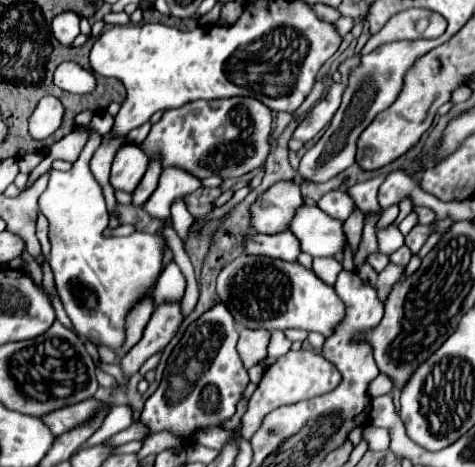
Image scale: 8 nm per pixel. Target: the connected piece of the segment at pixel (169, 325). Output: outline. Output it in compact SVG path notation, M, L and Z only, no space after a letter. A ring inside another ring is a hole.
M178 303L160 305L152 313L152 317L150 317L150 321L144 329L142 339L122 357L120 367L124 369L124 373L130 377L132 373L136 373L142 367L142 363L150 355L164 349L170 343L170 339L174 337L180 323L182 323L182 315L180 315L180 305Z

